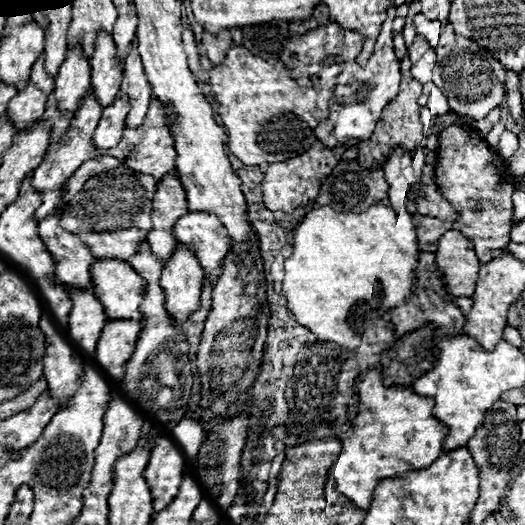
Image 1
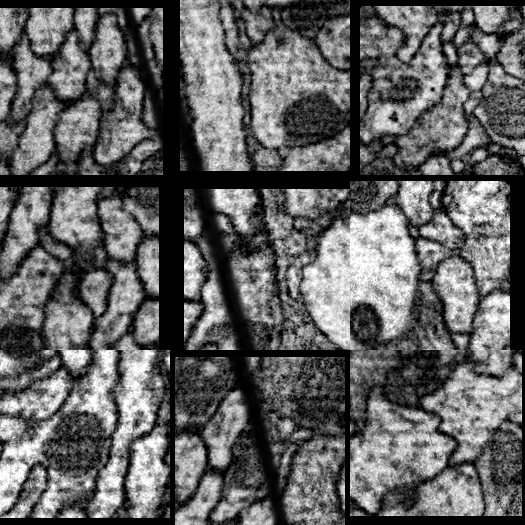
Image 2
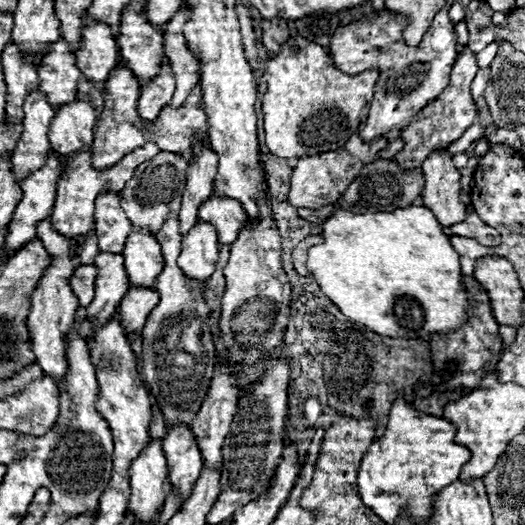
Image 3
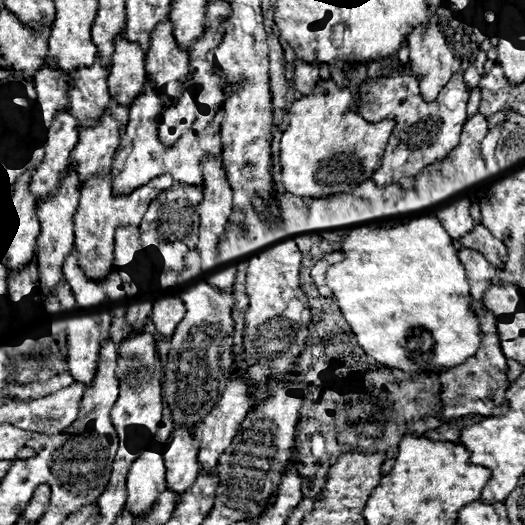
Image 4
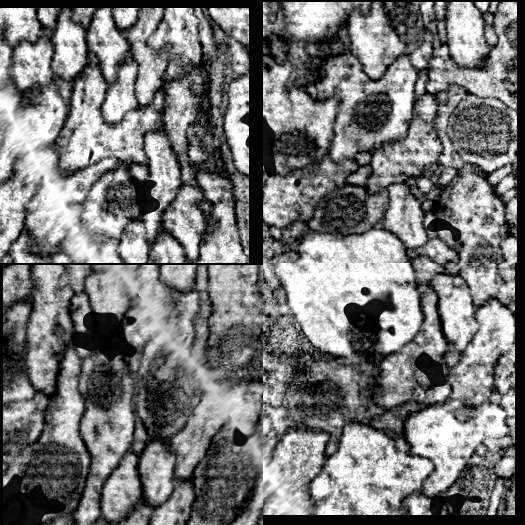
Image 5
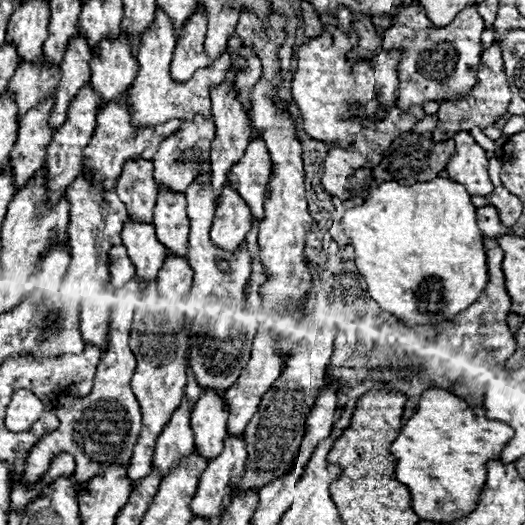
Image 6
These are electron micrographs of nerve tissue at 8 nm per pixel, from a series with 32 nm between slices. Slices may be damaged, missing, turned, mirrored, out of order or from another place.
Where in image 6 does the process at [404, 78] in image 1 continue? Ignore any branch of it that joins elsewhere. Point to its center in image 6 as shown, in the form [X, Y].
[483, 107]

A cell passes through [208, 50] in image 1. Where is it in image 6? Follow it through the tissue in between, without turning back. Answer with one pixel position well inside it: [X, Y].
[313, 28]

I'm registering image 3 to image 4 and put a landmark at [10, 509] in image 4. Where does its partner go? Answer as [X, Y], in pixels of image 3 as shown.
[10, 514]

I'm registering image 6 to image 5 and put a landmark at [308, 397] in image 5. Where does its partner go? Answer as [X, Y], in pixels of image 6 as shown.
[387, 358]

